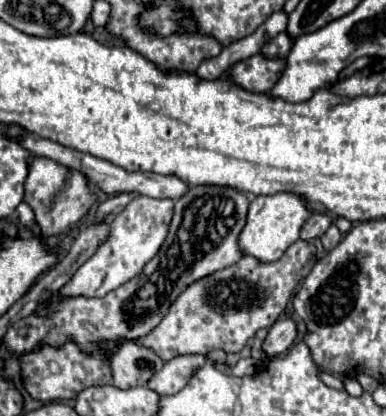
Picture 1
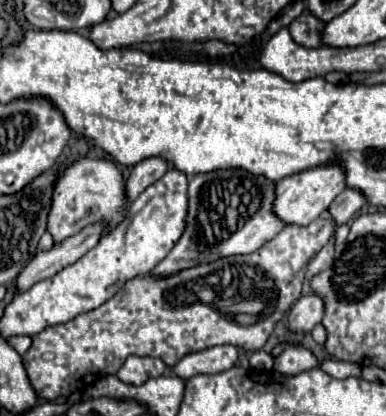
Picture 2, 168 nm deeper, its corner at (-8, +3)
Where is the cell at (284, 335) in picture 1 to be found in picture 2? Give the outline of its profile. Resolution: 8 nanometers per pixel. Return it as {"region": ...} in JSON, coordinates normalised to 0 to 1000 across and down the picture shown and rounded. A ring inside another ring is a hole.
{"region":[[[824,707],[777,712],[751,755],[746,755],[746,788],[762,798],[803,798],[839,760],[839,721]]]}

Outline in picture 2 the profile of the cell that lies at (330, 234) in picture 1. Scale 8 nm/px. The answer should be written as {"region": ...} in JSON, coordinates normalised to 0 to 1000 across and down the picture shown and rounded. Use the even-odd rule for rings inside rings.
{"region":[[[865,572],[819,611],[819,620],[793,639],[793,668],[808,668],[819,659],[829,659],[834,649],[845,649],[860,635],[860,615],[865,615]]]}

